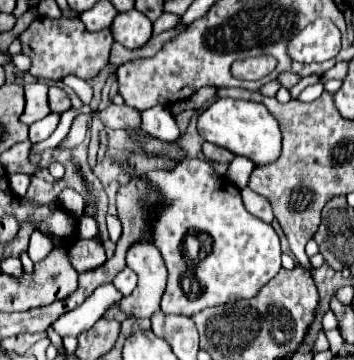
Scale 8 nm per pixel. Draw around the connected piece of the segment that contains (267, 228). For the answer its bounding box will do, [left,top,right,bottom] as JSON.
[147,160,281,316]

